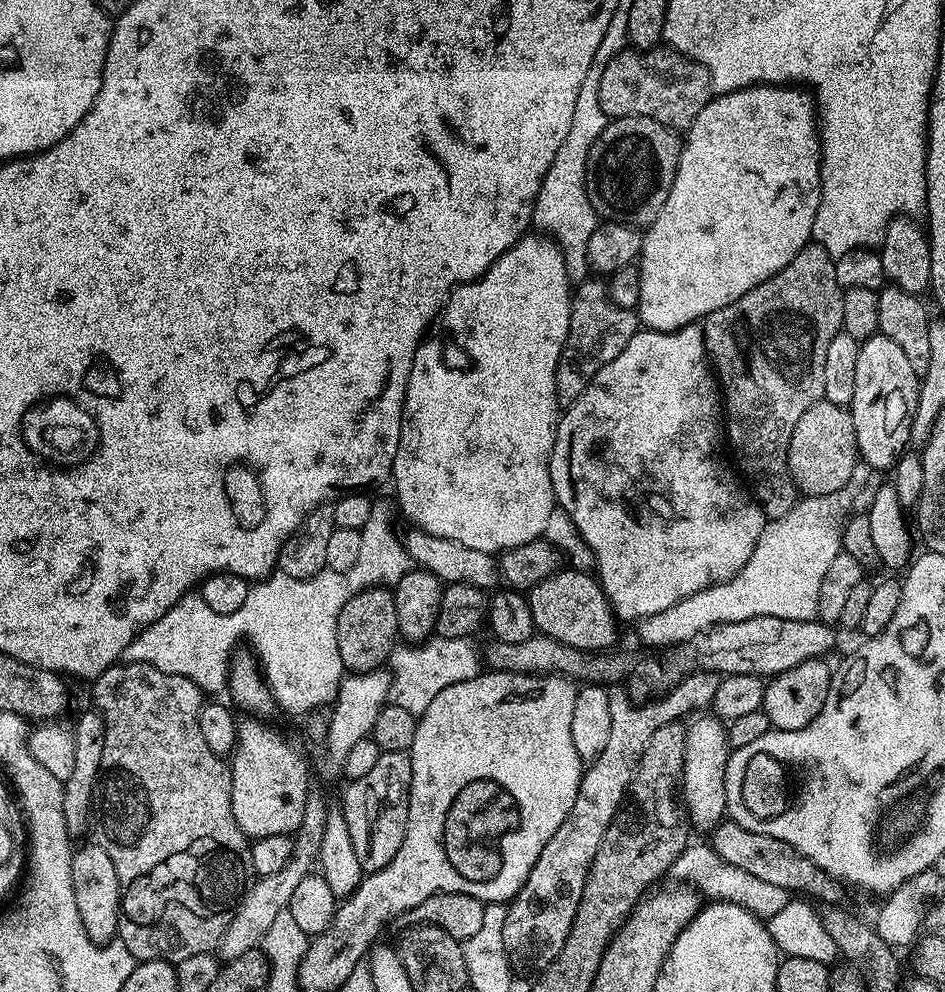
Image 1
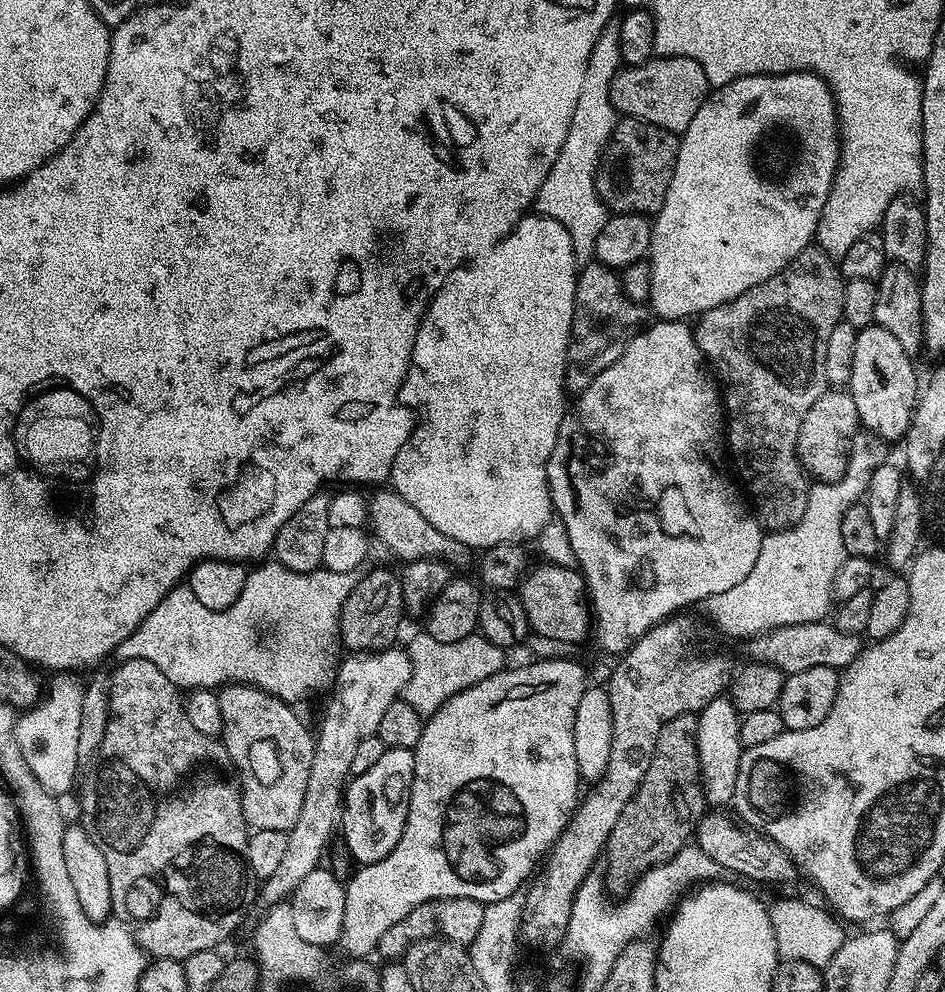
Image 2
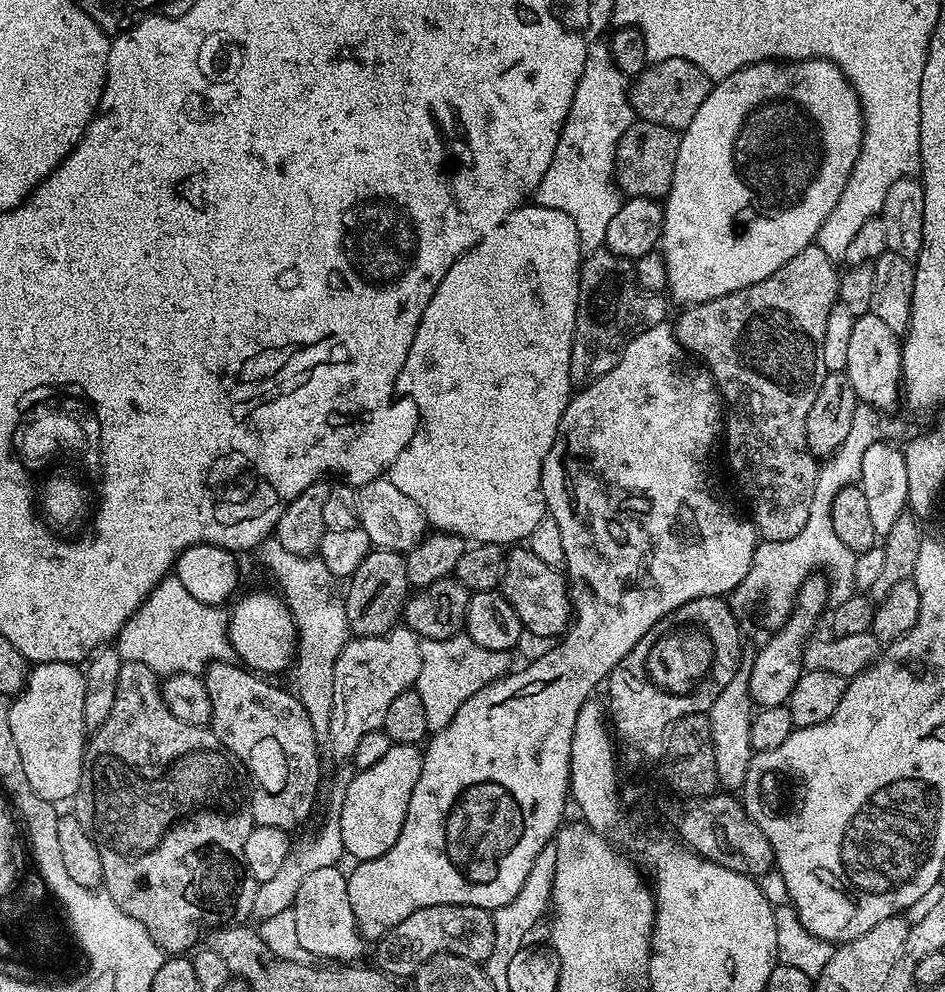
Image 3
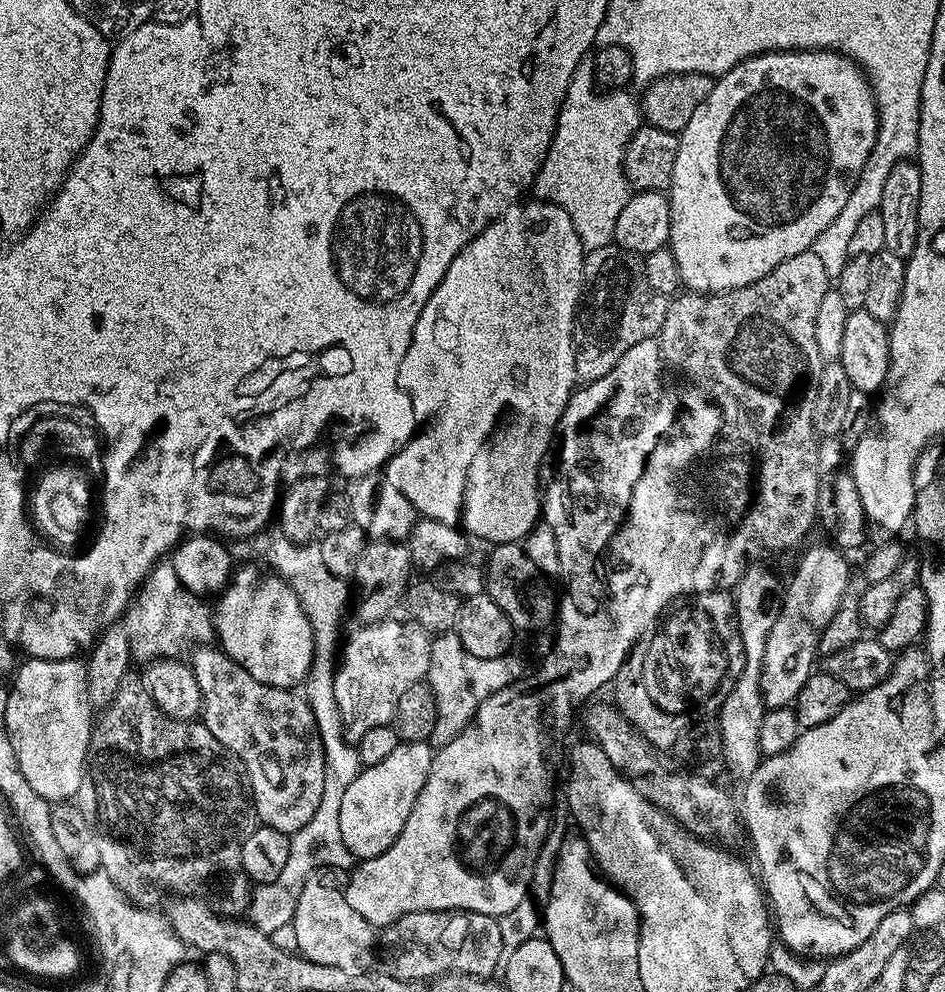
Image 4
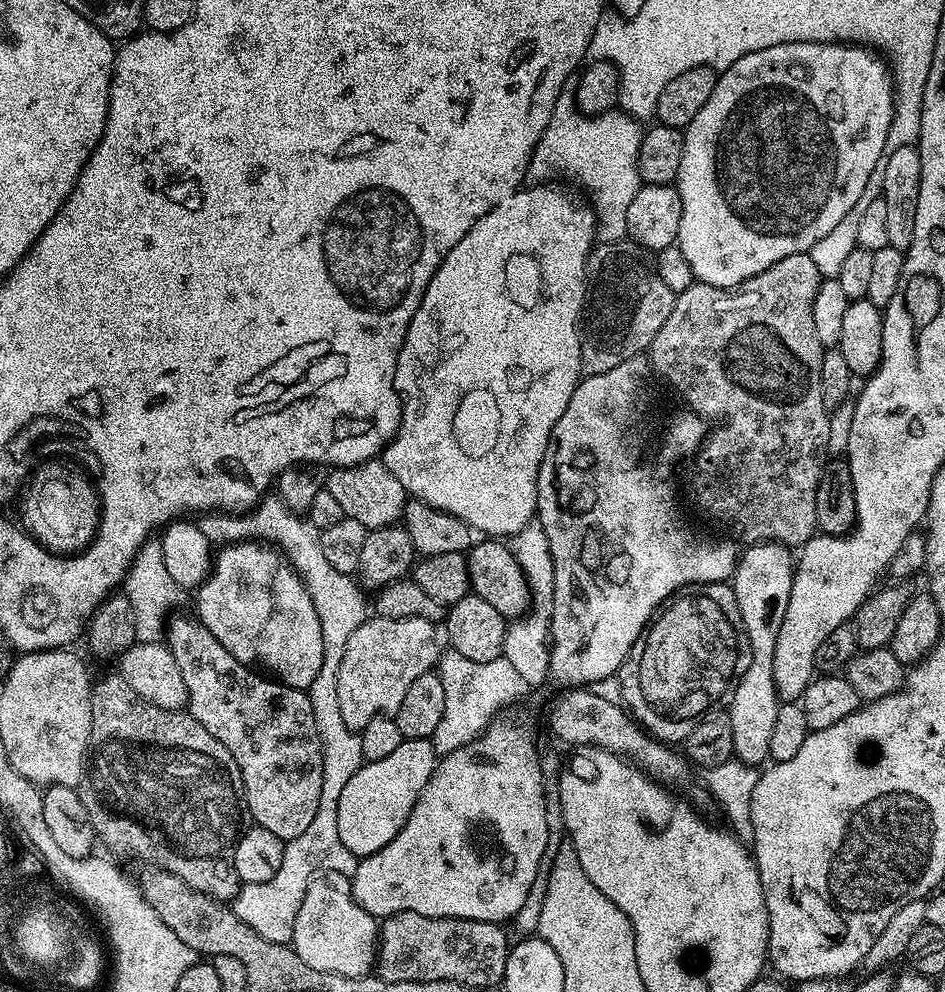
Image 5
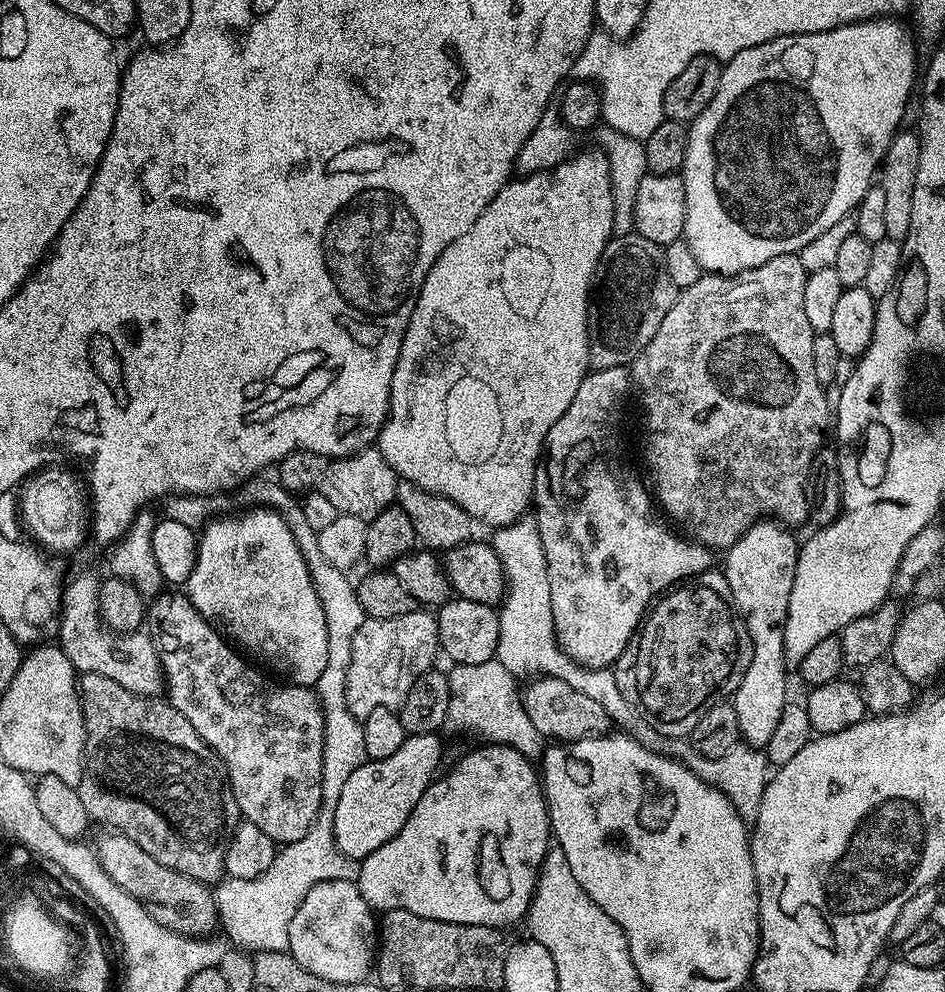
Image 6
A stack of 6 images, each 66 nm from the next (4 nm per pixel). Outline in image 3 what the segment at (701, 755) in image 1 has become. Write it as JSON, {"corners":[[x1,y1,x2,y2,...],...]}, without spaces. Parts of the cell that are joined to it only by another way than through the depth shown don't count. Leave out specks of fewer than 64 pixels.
{"corners":[[741,659,740,668,730,678,728,685,714,698,706,713,710,722,710,734,716,763,716,779,721,789,736,794,744,787,746,770,752,766,753,750,750,746,750,722,754,715,752,695,748,689,750,682,751,659]]}

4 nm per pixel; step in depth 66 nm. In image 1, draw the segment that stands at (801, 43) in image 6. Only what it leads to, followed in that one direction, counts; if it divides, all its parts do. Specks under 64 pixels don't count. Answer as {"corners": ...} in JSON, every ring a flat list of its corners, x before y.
{"corners":[[758,84,754,88,743,88,737,92,713,95,712,101,704,107,702,114,698,114,698,118,694,118,694,122,686,130,686,139,680,149,680,161,674,178,674,186,670,186,666,206,658,210,658,218,654,218,654,222,649,224,643,233,644,241,640,247,638,261,640,269,639,323,653,332,676,332,688,324,703,321,704,317,709,316,714,310,722,310,722,306,730,306,730,302,742,298,742,294,754,290,754,286,778,274,778,270,782,270,782,266,791,262,812,240,812,227,814,218,818,214,821,192,820,130,816,101,803,87]]}

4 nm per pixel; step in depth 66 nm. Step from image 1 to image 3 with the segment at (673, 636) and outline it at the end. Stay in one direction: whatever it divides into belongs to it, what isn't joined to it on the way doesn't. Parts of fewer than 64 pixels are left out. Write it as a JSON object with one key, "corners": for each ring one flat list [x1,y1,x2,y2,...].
{"corners":[[857,403,854,419,850,422,850,430,846,430,846,438,842,446,819,465,814,486,814,502,810,502,810,518,806,518,806,526,794,534,794,538,785,540,761,539,754,550,754,558,750,566,750,574,737,586,734,593,734,604,737,609,748,608,755,600,760,600,764,612,768,615,769,629,781,628,788,620,789,614,796,606,798,590,816,568,825,568,831,580,830,596,835,602,846,602,854,594,854,562,856,554,842,544,834,532,831,522,831,506,834,498,844,487,855,485,860,479,862,470,862,454,870,450,870,446,887,441,888,436,896,436,900,432,900,424,896,420,888,421,879,409,869,404]]}

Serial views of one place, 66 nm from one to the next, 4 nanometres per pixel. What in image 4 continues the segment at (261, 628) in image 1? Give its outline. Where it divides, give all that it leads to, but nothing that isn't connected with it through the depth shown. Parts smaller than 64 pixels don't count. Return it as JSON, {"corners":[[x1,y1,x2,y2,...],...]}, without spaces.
{"corners":[[171,562,156,564,144,583,136,589,136,595,122,617,133,661,176,658,184,654,180,652,187,653,197,646,207,645,214,636,213,609,204,604,207,603,201,597,178,582,178,574,174,574]]}

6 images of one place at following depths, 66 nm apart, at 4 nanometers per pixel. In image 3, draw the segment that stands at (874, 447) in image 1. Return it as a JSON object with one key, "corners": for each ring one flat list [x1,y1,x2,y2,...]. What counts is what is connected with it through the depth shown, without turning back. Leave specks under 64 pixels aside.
{"corners":[[873,312,856,317,854,330,850,333,850,342,846,353,846,366,844,372,848,377,850,386,854,386,854,394,861,404,879,410,888,410,902,400,902,377,900,367,901,337,890,326,885,326,882,318]]}

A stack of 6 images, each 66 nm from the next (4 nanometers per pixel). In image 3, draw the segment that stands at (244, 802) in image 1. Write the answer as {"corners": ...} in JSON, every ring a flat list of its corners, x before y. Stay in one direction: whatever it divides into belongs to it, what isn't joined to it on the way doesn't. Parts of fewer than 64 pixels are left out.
{"corners":[[228,660,209,664,202,673,202,679,210,694,212,732,247,771,248,768,252,771,250,803,253,821,262,826,285,830,298,827,311,814,316,804,316,791,320,788,321,745,314,734,314,726,310,726,310,718,306,718,306,710,302,710,302,702,298,702,298,698,287,687,279,688,268,681,271,679]]}

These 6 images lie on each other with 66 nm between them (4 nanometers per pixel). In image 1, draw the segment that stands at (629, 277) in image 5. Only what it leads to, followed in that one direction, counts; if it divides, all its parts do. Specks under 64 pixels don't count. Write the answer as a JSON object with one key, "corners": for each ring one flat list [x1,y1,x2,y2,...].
{"corners":[[585,278,575,285,570,310,570,330,556,371,556,397,562,406,574,403,586,390,594,369,606,362,614,362,626,342,638,330,638,316,633,309,618,306,608,296,608,286,603,279]]}

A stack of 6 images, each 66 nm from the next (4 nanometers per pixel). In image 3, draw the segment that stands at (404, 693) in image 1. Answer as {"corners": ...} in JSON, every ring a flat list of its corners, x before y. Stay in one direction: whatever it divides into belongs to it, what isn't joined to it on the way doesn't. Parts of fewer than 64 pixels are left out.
{"corners":[[465,633,454,638,423,640,420,644,420,668,414,690,426,706,426,724,429,733,448,727,454,714,466,699,473,697,491,681,507,675,513,667,513,655,506,651,487,650]]}

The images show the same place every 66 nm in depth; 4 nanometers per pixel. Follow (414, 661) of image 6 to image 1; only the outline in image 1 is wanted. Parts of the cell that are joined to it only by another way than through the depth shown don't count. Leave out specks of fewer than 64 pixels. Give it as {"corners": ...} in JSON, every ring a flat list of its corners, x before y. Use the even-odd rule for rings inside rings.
{"corners":[[375,668,372,672,354,672,345,675,340,682,340,689,330,705,328,719,328,736,322,743,324,757,320,760,320,768,328,776,339,777,343,770,346,756,359,739,371,737,374,718,388,701,389,684,392,673,384,668],[316,794,309,795,306,810,302,814,302,822,294,833,290,862,286,862,286,866,282,866,282,870,278,870,278,874,266,874,259,877,244,893,243,900,232,914,230,926,226,926,220,939,218,956,221,961,233,960,238,958,238,954,246,954,248,948,257,947,274,918,287,909,298,882,302,882,302,878,309,876,317,867,319,850,322,848,323,828,326,826,329,813,330,808,324,805,322,797,316,796]]}

